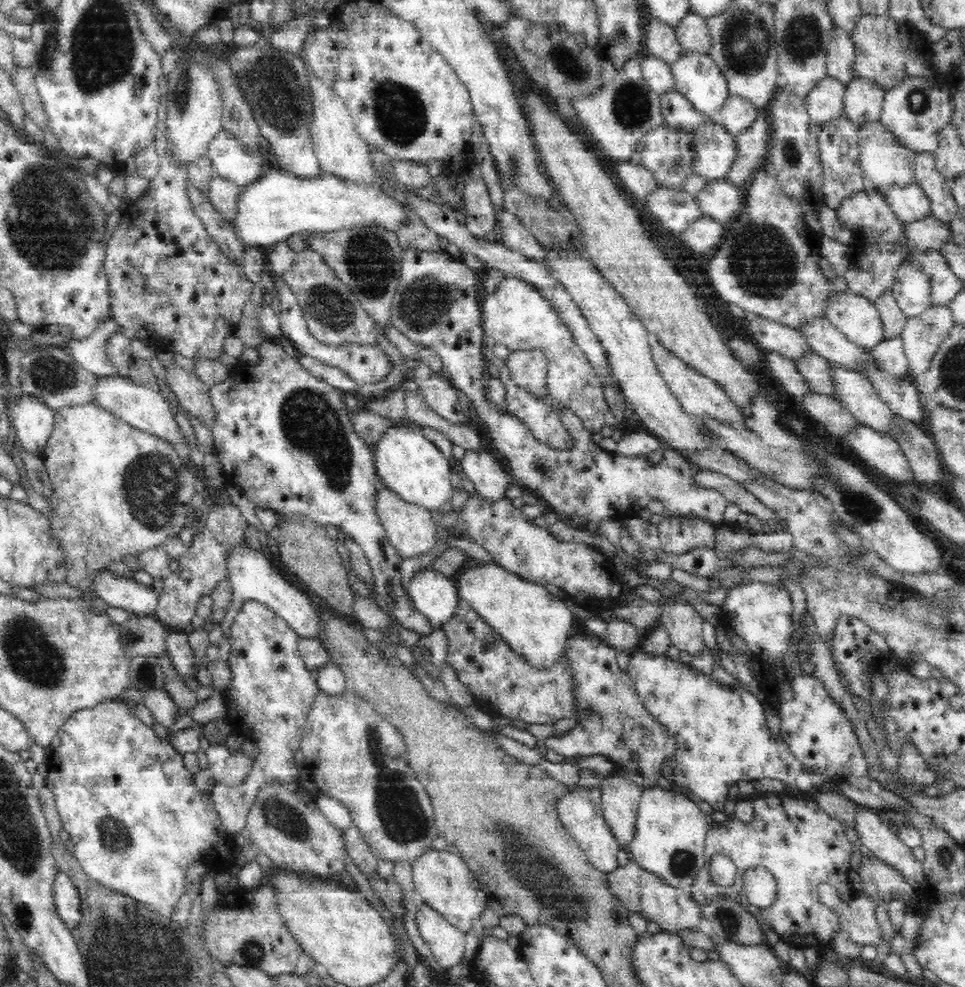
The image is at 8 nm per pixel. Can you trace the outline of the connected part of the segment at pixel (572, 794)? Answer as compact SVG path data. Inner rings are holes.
M576 784L555 801L556 817L564 830L586 853L588 860L602 871L609 872L617 865L616 857L622 844L617 840L611 828L604 820L600 809L600 790L597 785Z

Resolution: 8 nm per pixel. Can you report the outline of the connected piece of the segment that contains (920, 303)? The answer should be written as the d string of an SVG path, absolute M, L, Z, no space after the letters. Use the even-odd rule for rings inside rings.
M918 255L906 259L898 267L890 292L899 310L907 318L916 317L931 306L931 285Z

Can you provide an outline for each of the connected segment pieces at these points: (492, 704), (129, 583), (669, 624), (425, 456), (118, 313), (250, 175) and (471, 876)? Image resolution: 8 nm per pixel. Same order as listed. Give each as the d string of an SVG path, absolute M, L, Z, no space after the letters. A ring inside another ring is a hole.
M456 594L456 602L452 608L452 614L438 624L438 629L444 633L446 639L446 663L447 667L455 673L455 678L462 684L462 688L471 696L472 704L480 706L482 711L493 717L508 718L523 723L550 725L554 720L573 716L571 695L569 692L569 671L564 661L556 666L550 674L541 674L536 669L531 670L506 644L502 635L459 594Z
M104 573L97 582L97 589L108 606L123 608L137 617L155 617L158 595L151 587L142 586L133 578Z
M674 603L673 605L662 604L662 607L664 614L658 619L669 632L671 646L674 646L676 650L686 652L692 659L702 654L702 651L707 648L702 635L703 619L694 606Z
M403 425L390 427L379 442L374 465L388 491L405 503L420 506L431 513L440 513L438 510L454 496L455 487L450 480L446 457L432 441L418 432L418 428Z
M164 105L159 106L158 114L160 118L157 121L156 128L156 138L154 140L159 154L161 155L161 168L156 176L156 179L152 180L154 186L150 189L150 192L140 198L138 201L132 203L132 208L128 210L130 212L129 221L124 218L120 218L118 228L114 230L111 239L108 242L108 245L105 246L105 256L103 259L103 268L107 282L109 285L109 299L111 304L111 313L110 316L113 317L118 323L120 323L120 333L124 333L126 336L135 336L136 338L151 338L151 337L160 337L162 340L166 338L168 344L171 346L171 350L176 353L181 353L186 357L189 357L190 354L201 354L202 356L207 356L208 358L214 358L216 356L216 350L221 348L222 340L226 336L233 334L233 331L239 322L239 318L242 316L242 308L245 305L246 300L252 292L253 281L245 280L246 274L242 273L238 267L230 266L228 260L220 253L219 247L214 243L214 240L207 234L207 231L204 228L203 223L199 217L195 214L192 202L190 201L188 186L190 184L188 179L187 170L181 170L180 168L175 168L171 166L170 161L164 157L164 135L162 135L162 126L164 126Z
M222 130L212 140L208 154L215 173L238 185L248 187L262 176L252 157Z
M430 850L412 866L413 884L424 900L448 917L448 920L465 934L479 930L480 918L488 908L487 896L470 865L458 854L448 850Z

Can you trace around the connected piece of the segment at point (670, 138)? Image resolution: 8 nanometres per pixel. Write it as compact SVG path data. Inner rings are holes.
M660 122L653 129L646 130L640 138L636 138L630 145L632 145L630 156L625 160L628 160L632 165L646 168L658 187L672 189L680 187L684 177L691 175L688 160L692 156L692 151L688 150L690 148L690 133L688 131L678 127L669 127L664 122Z

